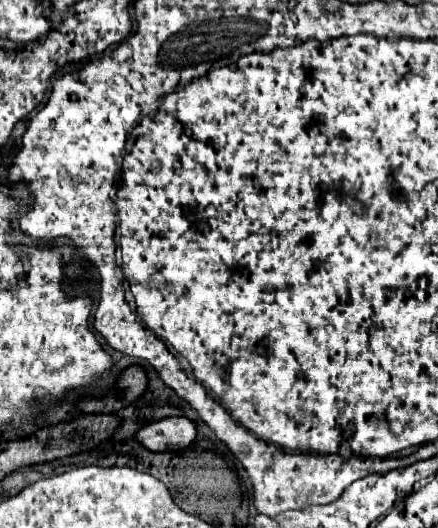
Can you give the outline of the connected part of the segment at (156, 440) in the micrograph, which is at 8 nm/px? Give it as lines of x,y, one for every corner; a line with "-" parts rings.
162,418
142,426
134,438
152,452
172,452
186,448
196,438
196,426
188,418

